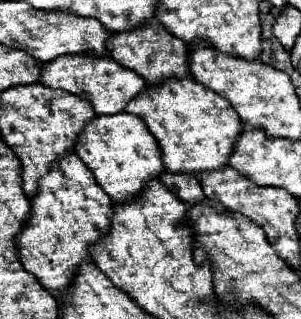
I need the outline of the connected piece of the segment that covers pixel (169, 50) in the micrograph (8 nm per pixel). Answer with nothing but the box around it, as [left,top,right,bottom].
[105,19,189,83]

